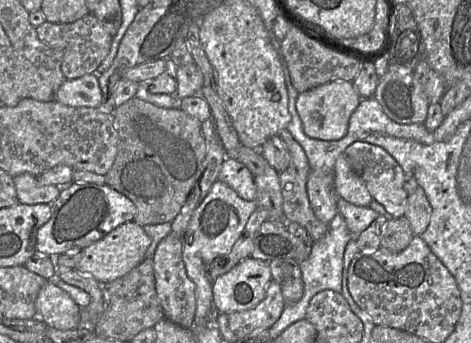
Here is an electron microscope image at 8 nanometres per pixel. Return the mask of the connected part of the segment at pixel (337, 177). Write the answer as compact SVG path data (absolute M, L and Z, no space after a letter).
M343 153L335 161L333 174L334 190L338 198L343 198L356 206L369 206L372 196L365 182L352 170Z

